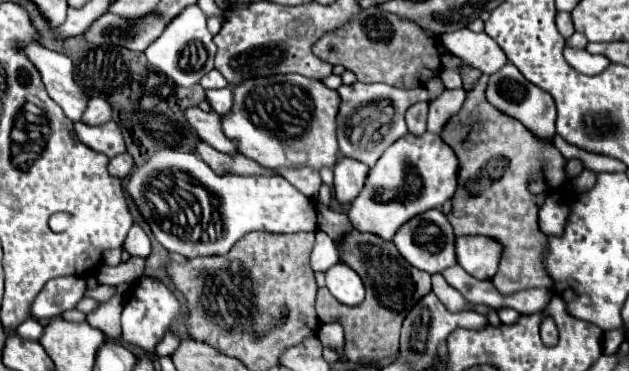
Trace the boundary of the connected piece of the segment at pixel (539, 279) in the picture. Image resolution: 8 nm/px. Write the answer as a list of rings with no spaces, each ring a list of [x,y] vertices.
[[[486,74],[474,82],[472,90],[466,92],[462,110],[444,124],[440,134],[460,160],[458,186],[452,196],[452,212],[448,214],[448,220],[456,236],[480,234],[502,244],[500,270],[492,280],[502,294],[512,294],[524,288],[552,290],[552,280],[544,268],[546,234],[538,228],[538,210],[546,196],[538,198],[528,192],[528,176],[534,174],[534,170],[544,172],[550,192],[566,178],[566,158],[554,144],[538,142],[518,120],[490,106],[484,96],[486,82]]]

